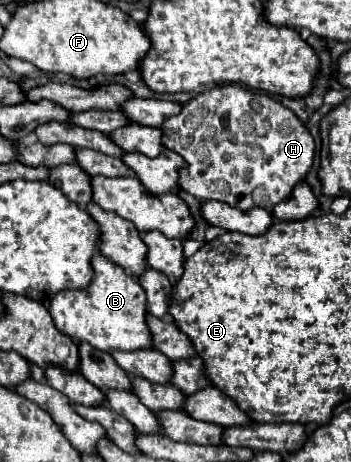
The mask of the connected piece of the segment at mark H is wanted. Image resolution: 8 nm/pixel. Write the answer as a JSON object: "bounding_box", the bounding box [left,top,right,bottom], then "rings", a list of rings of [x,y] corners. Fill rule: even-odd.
{"bounding_box":[160,84,314,210],"rings":[[[222,84],[200,92],[190,102],[182,104],[180,114],[166,118],[160,130],[164,148],[174,150],[186,162],[186,168],[178,172],[180,190],[192,194],[200,202],[218,200],[230,204],[232,208],[236,206],[238,210],[272,210],[278,202],[290,196],[294,184],[298,184],[308,174],[314,162],[314,138],[294,116],[294,112],[270,96],[240,84]]]}

